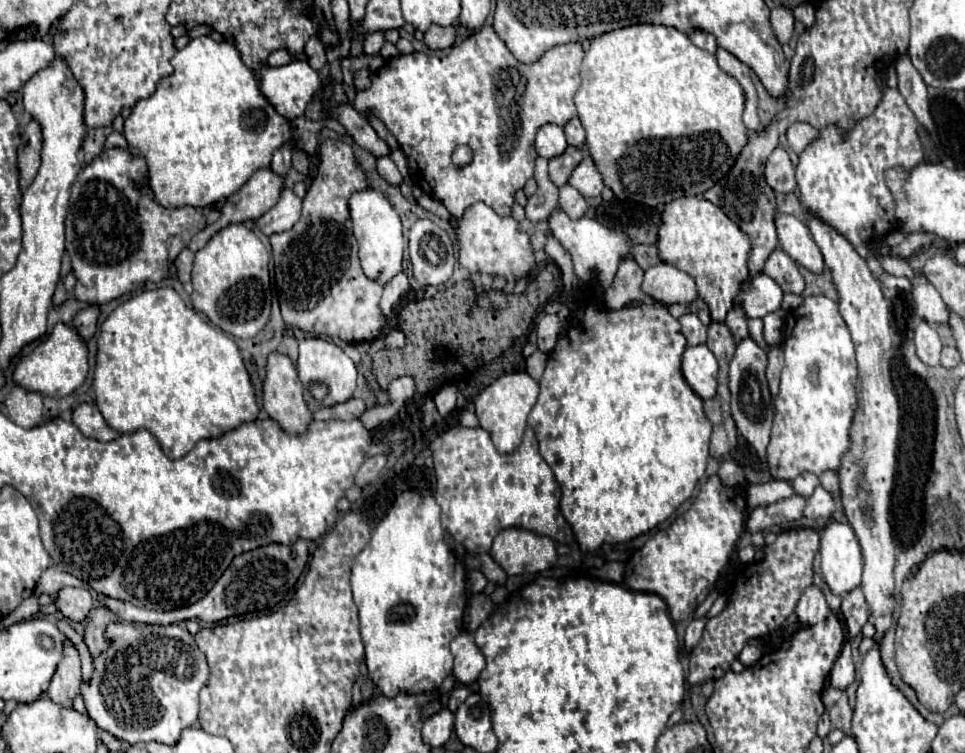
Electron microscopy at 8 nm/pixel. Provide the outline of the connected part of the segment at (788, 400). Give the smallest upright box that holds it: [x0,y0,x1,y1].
[767,295,857,481]

